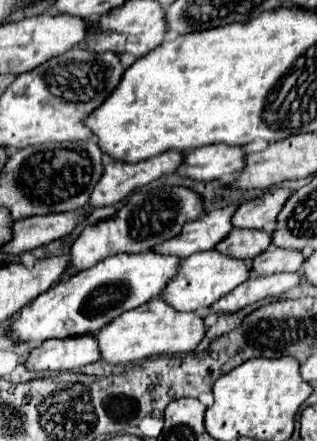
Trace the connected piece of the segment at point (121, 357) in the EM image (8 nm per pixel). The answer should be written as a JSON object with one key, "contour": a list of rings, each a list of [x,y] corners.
{"contour":[[[152,298],[146,304],[120,314],[112,322],[108,322],[102,330],[94,332],[92,336],[98,342],[100,360],[108,364],[128,364],[128,362],[140,362],[146,358],[162,356],[162,354],[184,354],[192,352],[198,342],[204,338],[206,326],[200,314],[196,312],[176,312],[168,304],[164,304],[160,298]]]}

